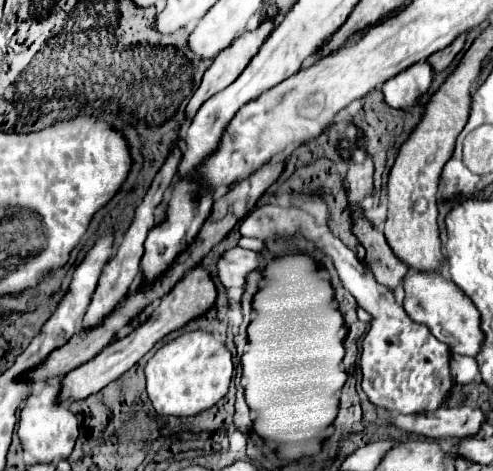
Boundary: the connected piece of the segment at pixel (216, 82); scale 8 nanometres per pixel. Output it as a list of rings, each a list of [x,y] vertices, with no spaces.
[[[269,17],[261,21],[261,25],[255,31],[245,31],[241,37],[237,37],[227,49],[223,49],[213,59],[213,65],[205,71],[199,89],[193,93],[187,105],[187,119],[191,119],[211,95],[219,93],[239,77],[239,73],[245,69],[251,57],[259,51],[261,43],[271,35],[273,29],[275,29],[275,17]]]

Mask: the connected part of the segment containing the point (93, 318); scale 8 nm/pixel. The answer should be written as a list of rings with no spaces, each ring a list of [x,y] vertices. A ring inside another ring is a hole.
[[[173,149],[171,155],[169,155],[169,159],[165,161],[165,165],[161,167],[161,171],[159,171],[157,177],[153,179],[153,185],[151,185],[147,197],[143,199],[143,203],[137,207],[135,219],[133,219],[131,227],[125,231],[125,235],[123,235],[123,239],[121,239],[121,243],[119,243],[119,247],[117,247],[117,253],[115,253],[115,255],[107,261],[107,265],[103,267],[103,273],[101,273],[101,277],[99,277],[97,291],[93,293],[91,305],[89,305],[89,309],[87,309],[85,317],[83,317],[81,327],[97,327],[97,323],[101,323],[107,315],[111,315],[111,313],[115,311],[115,307],[121,303],[121,299],[127,297],[131,283],[135,281],[135,277],[137,277],[139,271],[141,271],[139,261],[141,261],[141,255],[143,255],[143,241],[145,241],[149,229],[155,225],[155,221],[153,221],[153,211],[155,211],[155,207],[163,201],[165,191],[169,189],[169,185],[171,185],[173,179],[177,177],[179,159],[181,159],[181,151],[179,151],[179,149]]]

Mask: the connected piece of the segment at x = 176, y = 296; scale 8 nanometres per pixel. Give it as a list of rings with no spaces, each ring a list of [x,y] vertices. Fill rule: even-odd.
[[[193,267],[193,269],[189,269],[183,275],[183,279],[151,309],[149,319],[141,327],[137,327],[137,331],[133,331],[125,339],[119,339],[113,345],[105,347],[93,359],[89,359],[81,367],[75,367],[73,371],[69,371],[69,375],[63,377],[59,401],[61,403],[65,403],[65,401],[81,401],[81,399],[87,399],[89,395],[95,395],[105,385],[109,385],[111,381],[115,381],[117,377],[121,377],[125,371],[129,371],[165,335],[169,335],[169,333],[185,327],[189,321],[193,321],[193,319],[205,315],[209,309],[213,309],[215,301],[217,301],[217,287],[215,287],[215,283],[211,279],[209,269],[205,269],[205,267]]]

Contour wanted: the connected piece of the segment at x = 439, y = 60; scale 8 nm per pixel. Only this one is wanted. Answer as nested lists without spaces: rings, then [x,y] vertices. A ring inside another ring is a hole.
[[[461,33],[449,47],[445,47],[445,49],[433,53],[433,55],[427,59],[429,65],[431,65],[435,71],[441,71],[441,69],[449,67],[449,63],[451,63],[453,57],[463,49],[463,45],[465,45],[465,33]]]

